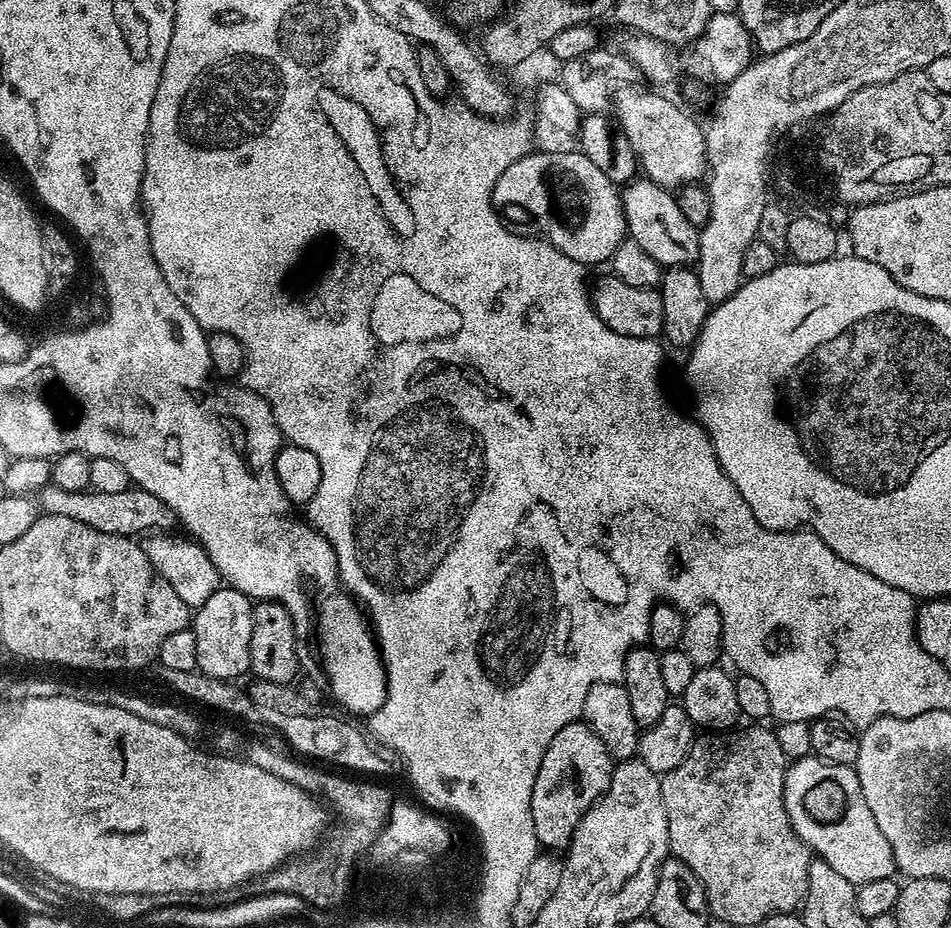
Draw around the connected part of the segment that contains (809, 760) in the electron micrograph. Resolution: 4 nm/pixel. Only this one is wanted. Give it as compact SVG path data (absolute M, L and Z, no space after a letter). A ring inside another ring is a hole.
M815 754L791 761L784 770L784 805L801 842L851 884L859 886L896 872L894 850L862 798L853 765L830 764Z

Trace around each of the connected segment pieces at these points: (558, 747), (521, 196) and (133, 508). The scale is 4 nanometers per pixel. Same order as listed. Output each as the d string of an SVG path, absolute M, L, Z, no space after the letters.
M567 724L554 734L554 742L550 742L546 754L542 754L538 778L534 778L534 794L530 798L537 845L544 847L545 844L548 850L568 848L583 816L611 786L613 767L612 755L590 725Z
M533 150L527 156L518 158L518 162L506 166L502 178L498 178L498 182L494 186L492 205L501 214L512 212L513 221L511 220L511 223L517 229L523 230L533 237L547 240L550 246L554 246L559 252L566 254L566 258L574 258L574 262L585 266L591 266L591 264L607 265L611 261L614 250L618 250L620 243L628 236L628 223L624 217L624 201L622 199L621 189L614 182L610 182L610 178L606 178L606 174L602 174L602 170L598 170L598 166L594 166L594 162L590 162L590 158L586 158L583 152L579 150L573 150L573 152L539 152L539 150Z
M49 482L39 489L38 500L47 515L86 522L86 526L94 526L94 530L102 530L102 534L140 538L157 530L171 529L168 527L174 524L172 511L162 501L154 498L154 494L135 486L122 490L122 494L106 494L95 490L85 492L64 490L59 485Z

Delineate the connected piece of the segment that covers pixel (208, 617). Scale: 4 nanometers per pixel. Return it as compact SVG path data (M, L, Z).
M222 586L204 605L195 609L190 627L198 638L198 669L210 678L239 681L240 675L251 669L250 638L254 630L254 604L236 588Z

